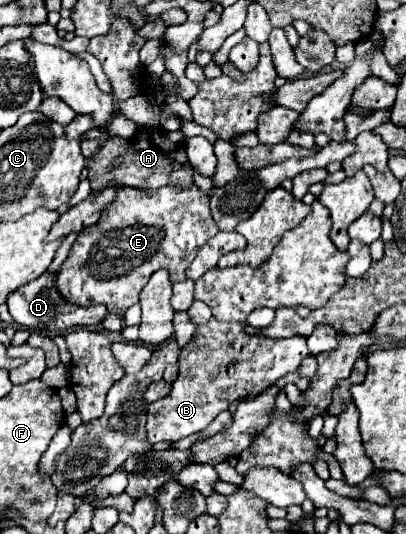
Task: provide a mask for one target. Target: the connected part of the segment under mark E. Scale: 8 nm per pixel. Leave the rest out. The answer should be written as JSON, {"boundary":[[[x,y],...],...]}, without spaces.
{"boundary":[[[196,184],[158,190],[124,186],[114,204],[102,212],[98,224],[80,232],[70,256],[60,266],[58,290],[76,304],[104,304],[110,312],[124,314],[138,302],[140,290],[158,268],[168,268],[172,282],[186,280],[186,270],[200,246],[216,232],[218,226],[210,216],[208,196]]]}

